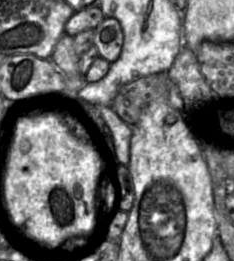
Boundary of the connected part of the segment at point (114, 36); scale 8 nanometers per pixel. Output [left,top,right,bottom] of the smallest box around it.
[94,17,124,62]

